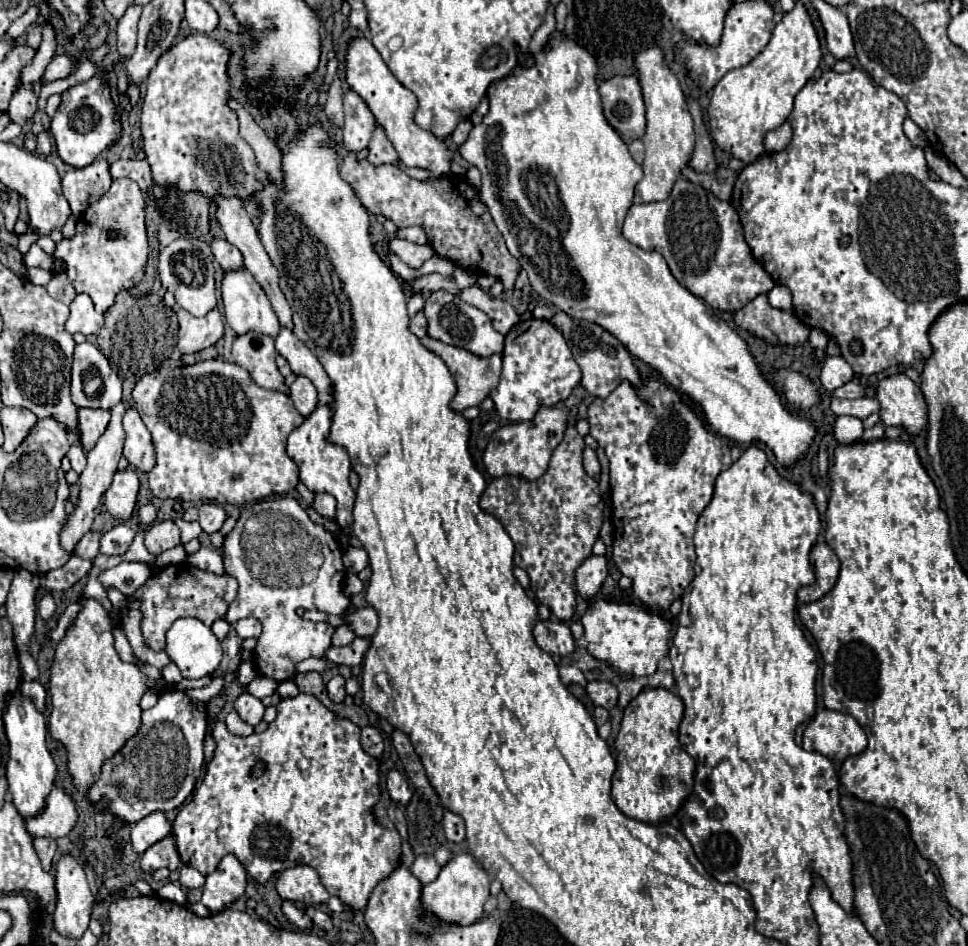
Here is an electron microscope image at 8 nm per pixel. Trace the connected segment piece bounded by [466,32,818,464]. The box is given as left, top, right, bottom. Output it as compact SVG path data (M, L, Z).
M554 32L550 36L548 44L550 44L552 50L550 52L540 52L536 56L536 66L534 68L516 68L508 78L502 78L500 82L490 86L488 94L490 94L490 100L492 100L492 112L488 112L484 116L482 124L472 128L472 136L468 136L468 142L466 142L466 156L472 156L472 160L466 160L466 162L476 166L482 172L482 188L480 188L478 196L488 206L488 212L492 214L496 228L502 232L510 254L528 272L530 286L534 288L536 294L540 294L544 300L552 302L558 310L566 312L570 318L594 322L594 324L602 326L604 330L608 330L612 336L616 336L626 346L626 350L634 358L644 362L652 372L656 372L656 376L662 382L666 382L670 388L686 394L696 406L700 406L700 410L702 410L708 426L712 428L712 432L716 432L716 434L720 434L720 436L724 436L724 438L728 438L736 444L762 442L774 452L778 464L798 464L798 462L802 462L808 448L814 444L814 438L818 434L814 420L810 420L806 416L798 416L798 414L794 414L786 408L786 404L782 402L782 396L764 378L764 374L762 374L758 362L754 360L748 344L714 310L710 310L700 298L696 298L692 292L688 292L684 286L680 286L676 282L676 278L670 274L668 264L664 262L662 254L646 252L646 250L630 244L622 236L622 224L624 224L624 218L626 218L626 214L632 206L634 186L642 178L642 168L640 168L640 164L636 164L632 160L632 156L628 154L626 144L616 134L616 130L612 130L612 126L608 126L608 122L604 122L604 114L600 110L600 94L596 90L596 60L592 58L592 54L588 54L582 46L578 46L576 42L568 40L564 34L558 34L558 32Z

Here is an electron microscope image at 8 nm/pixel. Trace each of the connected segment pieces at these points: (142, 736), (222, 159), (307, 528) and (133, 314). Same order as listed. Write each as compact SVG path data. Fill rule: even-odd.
M168 688L158 692L158 704L142 712L142 726L126 740L122 750L108 758L102 766L98 782L94 782L84 798L94 812L110 812L120 826L136 824L150 812L170 812L184 804L192 794L204 766L204 736L208 730L208 712L204 702L194 702L182 690ZM182 736L188 746L188 758L182 758ZM102 798L106 806L100 806Z
M190 34L188 38L176 42L172 48L168 48L156 62L156 66L150 70L148 76L148 86L146 86L146 96L144 96L144 104L142 104L142 140L144 140L144 152L146 152L146 160L152 168L152 178L156 184L164 186L164 184L176 184L180 190L188 192L188 190L200 190L202 194L206 194L210 200L216 198L216 194L224 194L224 196L232 196L236 194L238 198L248 198L252 196L256 190L262 188L262 184L266 184L268 174L264 170L258 168L256 160L254 160L254 152L252 148L246 144L246 140L238 134L238 118L236 114L226 106L226 98L228 98L228 74L226 74L226 62L228 62L230 52L226 48L222 48L216 40L204 36L204 34Z
M282 496L276 500L260 500L256 504L246 506L234 530L224 538L222 552L224 552L222 558L224 558L226 574L238 580L238 594L224 616L226 622L234 624L246 616L256 616L262 622L260 646L254 650L254 654L258 656L256 670L260 670L260 674L268 678L282 682L290 678L288 668L294 668L298 662L310 656L324 656L324 650L330 648L334 628L328 622L302 620L294 612L288 614L288 610L304 608L304 610L324 610L328 614L344 614L350 608L350 598L342 594L342 582L346 572L344 572L342 550L338 546L338 540L332 534L328 534L322 526L314 524L306 514L304 506L296 498Z
M122 290L116 302L104 314L106 324L98 334L98 348L108 358L112 370L120 378L142 378L160 366L166 356L176 348L176 316L174 310L166 308L158 294L150 292L140 298L132 298L130 292Z

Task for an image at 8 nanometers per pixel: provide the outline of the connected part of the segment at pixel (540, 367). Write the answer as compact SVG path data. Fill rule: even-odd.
M522 320L516 328L506 334L502 352L502 374L490 398L494 400L496 412L508 422L532 420L540 406L554 406L566 400L572 390L580 384L580 368L558 328L548 320Z

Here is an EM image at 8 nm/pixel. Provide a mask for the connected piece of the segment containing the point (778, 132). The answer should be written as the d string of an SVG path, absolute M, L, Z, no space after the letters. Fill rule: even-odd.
M786 120L782 126L770 130L770 132L764 136L764 148L766 148L768 152L780 152L780 150L784 150L784 148L788 146L790 138L792 138L790 132L792 132L792 126L788 126L788 120Z

